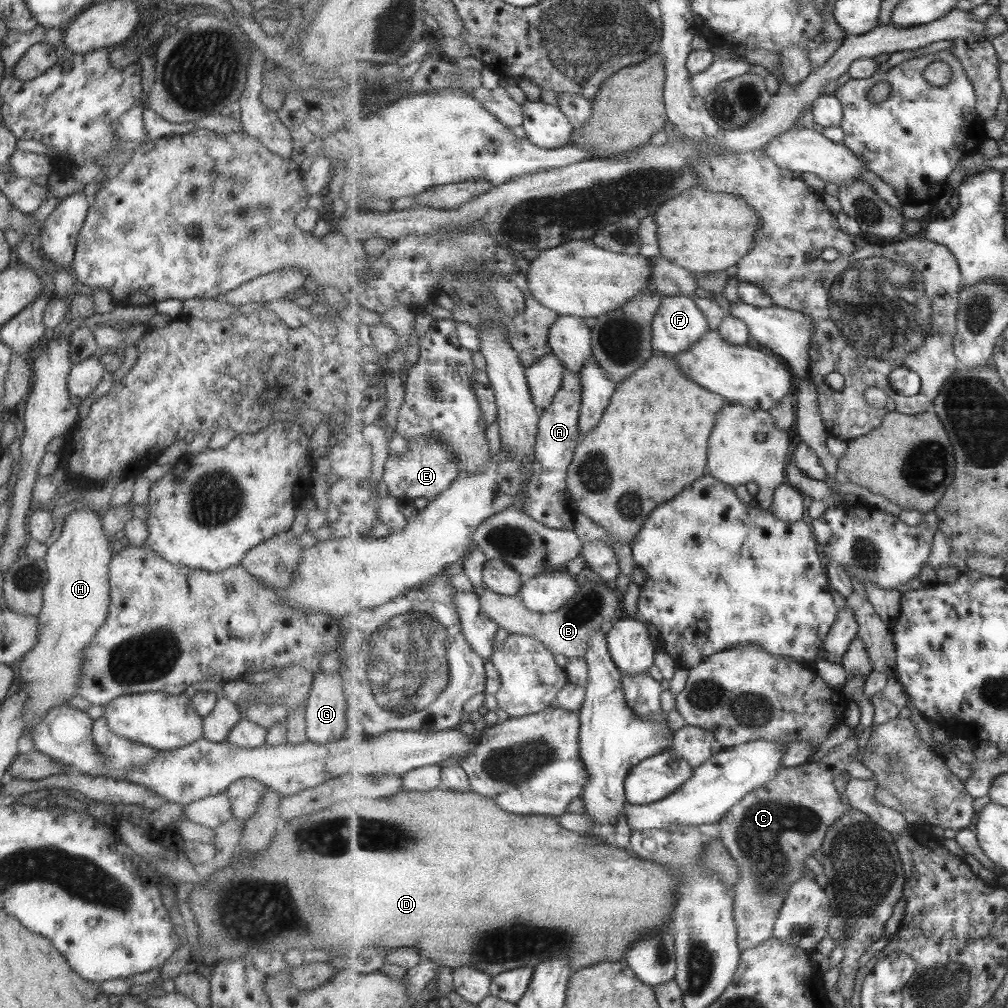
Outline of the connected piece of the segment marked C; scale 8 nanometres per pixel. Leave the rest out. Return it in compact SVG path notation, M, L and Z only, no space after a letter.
M851 730L850 736L848 736L842 743L832 748L830 753L827 753L819 762L817 763L807 763L802 764L793 768L780 767L780 770L777 770L777 777L769 781L767 785L760 786L759 789L752 790L751 793L747 793L743 800L740 800L729 812L725 815L725 818L722 818L719 822L720 826L720 839L724 842L724 845L728 847L729 852L732 854L732 857L736 859L737 864L740 867L740 880L737 881L737 884L734 886L733 894L736 898L736 905L734 914L736 915L736 921L738 924L738 938L740 945L740 953L743 954L746 950L751 948L757 948L761 946L764 942L769 941L774 937L776 933L776 924L779 915L781 914L783 906L785 906L785 901L789 896L792 886L799 882L802 878L807 876L809 872L809 866L807 866L807 860L817 852L817 850L822 850L825 837L828 835L829 829L838 821L841 820L850 810L851 805L845 804L841 800L842 796L839 796L839 791L835 790L835 768L837 768L837 760L845 762L845 766L841 766L841 770L837 770L837 776L842 772L847 771L850 777L859 778L859 779L870 779L873 772L867 769L861 762L857 761L857 746L856 739L853 730Z

